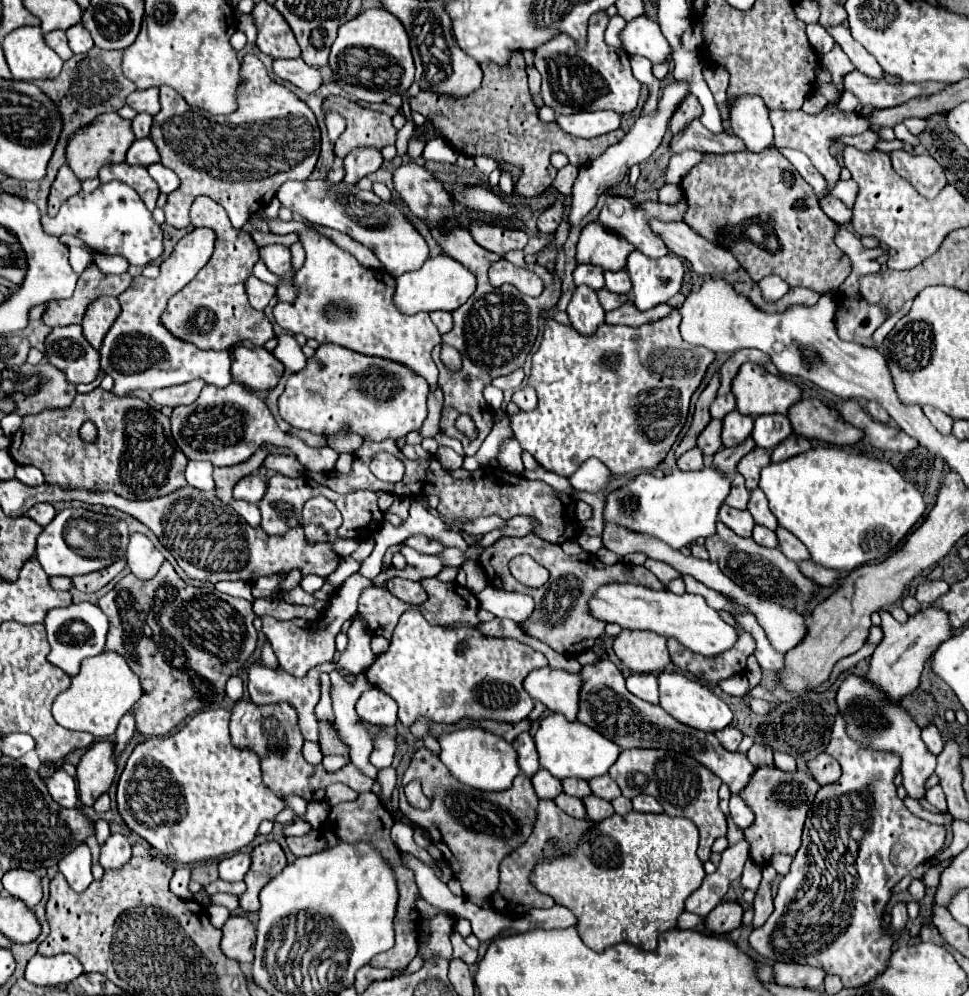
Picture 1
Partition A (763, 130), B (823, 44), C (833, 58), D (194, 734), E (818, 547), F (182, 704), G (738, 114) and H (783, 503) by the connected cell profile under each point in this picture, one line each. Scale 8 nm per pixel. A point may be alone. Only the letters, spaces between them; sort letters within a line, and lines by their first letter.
A G
B
C
D
E H
F

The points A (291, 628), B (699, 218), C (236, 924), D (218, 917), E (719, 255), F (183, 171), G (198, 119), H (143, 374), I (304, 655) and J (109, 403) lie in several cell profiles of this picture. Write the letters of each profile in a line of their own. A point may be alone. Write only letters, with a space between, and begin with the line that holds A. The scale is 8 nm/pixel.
A I
B
C
D
E
F G
H
J

